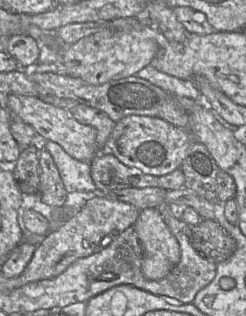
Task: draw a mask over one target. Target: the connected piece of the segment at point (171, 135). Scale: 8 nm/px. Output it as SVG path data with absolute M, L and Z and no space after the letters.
M130 115L115 123L106 141L106 150L128 167L137 168L144 174L162 176L180 168L193 140L188 130L163 119Z

